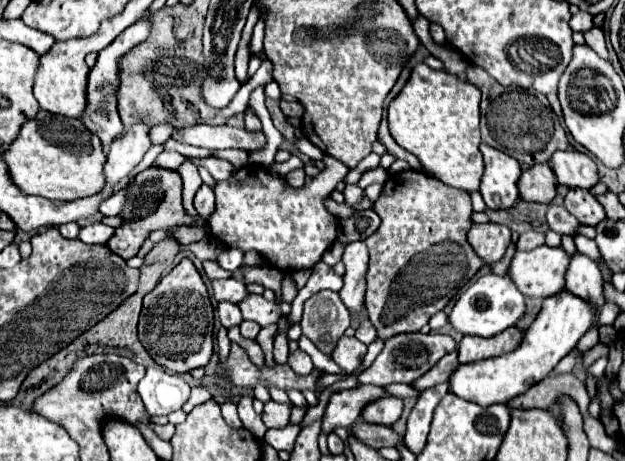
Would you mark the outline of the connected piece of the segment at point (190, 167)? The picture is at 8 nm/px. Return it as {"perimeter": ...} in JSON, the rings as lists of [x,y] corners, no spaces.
{"perimeter":[[[186,160],[177,169],[177,171],[179,172],[183,180],[183,207],[189,215],[199,220],[199,222],[197,222],[197,226],[199,226],[199,228],[205,228],[205,226],[207,226],[207,222],[205,222],[205,220],[203,220],[203,218],[201,218],[201,216],[199,216],[197,212],[195,212],[195,208],[193,206],[194,196],[200,186],[203,184],[198,169],[192,162]]]}

